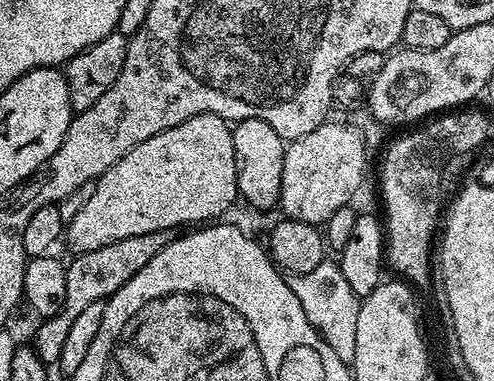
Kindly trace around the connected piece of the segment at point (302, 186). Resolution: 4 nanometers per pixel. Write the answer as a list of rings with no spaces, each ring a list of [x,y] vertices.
[[[326,120],[322,126],[315,128],[315,132],[307,132],[307,136],[292,139],[285,147],[279,206],[286,210],[286,215],[299,215],[302,222],[320,223],[339,212],[339,208],[350,205],[354,201],[353,193],[360,188],[365,178],[365,142],[360,132],[333,121]]]

